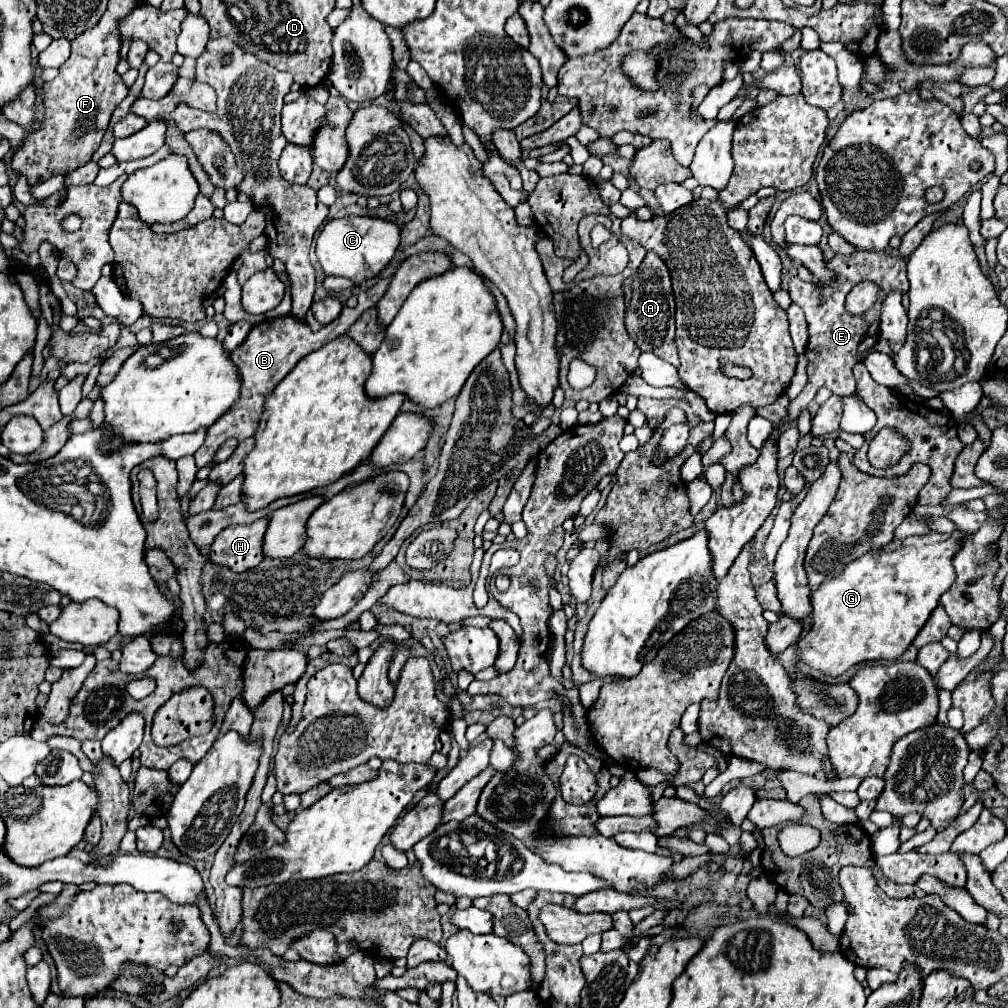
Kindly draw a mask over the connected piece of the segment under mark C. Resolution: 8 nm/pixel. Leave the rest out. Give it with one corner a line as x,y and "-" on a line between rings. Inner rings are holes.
345,216
329,220
317,236
317,258
325,274
345,276
357,286
377,276
393,258
401,242
401,228
393,222
369,216

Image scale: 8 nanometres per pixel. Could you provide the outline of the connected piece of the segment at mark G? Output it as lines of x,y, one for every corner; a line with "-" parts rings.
931,532
929,536
915,536
907,540
891,540
885,550
865,554
863,558
845,566
843,574
829,578
811,594
811,616
807,618
807,628
801,632
795,648
801,662
809,668
819,670
827,676
841,676
849,668
869,662
869,660
887,660
895,662
903,656
909,644
915,640
929,614
939,606
939,598
955,582
955,572
951,558
959,550
961,538
967,534
939,534

